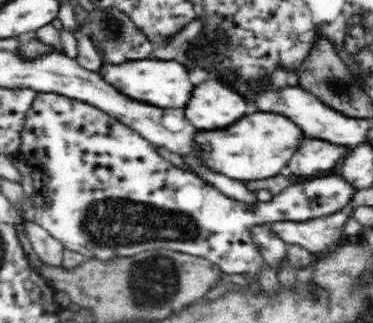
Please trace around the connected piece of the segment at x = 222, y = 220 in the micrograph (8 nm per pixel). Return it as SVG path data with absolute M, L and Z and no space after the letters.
M37 92L30 109L25 113L25 124L21 131L21 144L19 145L19 153L22 153L26 165L30 167L30 173L34 184L33 204L35 207L35 222L40 224L42 228L50 232L54 237L62 242L63 248L76 250L85 255L86 258L98 258L100 260L107 260L114 256L131 256L141 251L148 251L151 249L168 248L174 251L181 251L190 253L196 256L204 256L208 260L212 260L218 264L227 274L238 276L241 273L246 273L252 279L258 279L267 263L258 248L258 244L252 238L252 227L254 225L262 225L262 223L274 223L279 221L306 221L318 216L325 216L339 209L342 209L352 199L355 194L355 188L349 183L346 183L339 174L326 175L320 179L314 179L308 183L295 183L287 187L273 196L270 201L258 201L254 207L248 207L240 201L226 197L222 192L219 192L215 187L212 187L208 182L202 181L196 174L190 171L184 171L180 167L174 166L172 163L166 161L164 157L156 151L156 144L148 142L144 137L141 137L135 129L132 129L125 122L121 122L117 117L98 109L97 106L90 105L86 102L75 100L71 97L66 97L59 93L44 93Z

